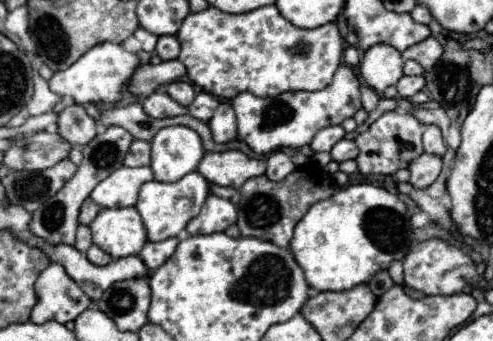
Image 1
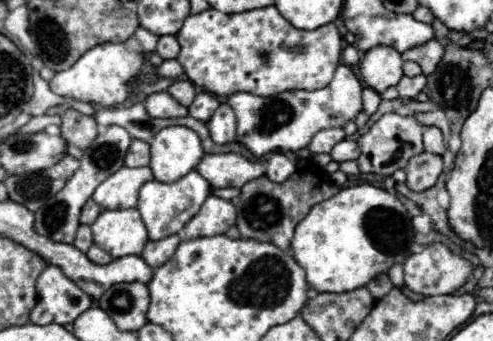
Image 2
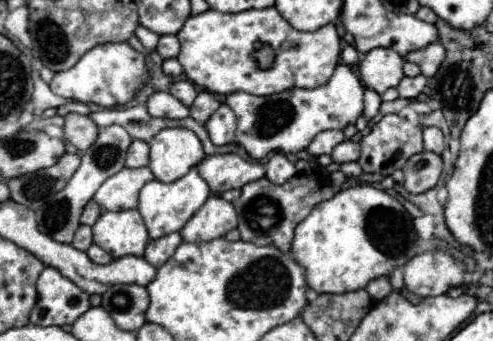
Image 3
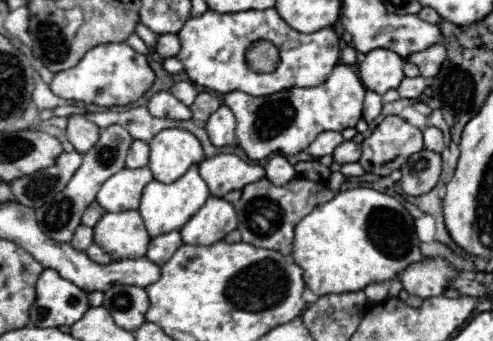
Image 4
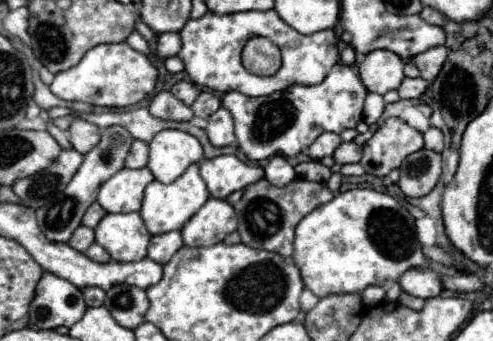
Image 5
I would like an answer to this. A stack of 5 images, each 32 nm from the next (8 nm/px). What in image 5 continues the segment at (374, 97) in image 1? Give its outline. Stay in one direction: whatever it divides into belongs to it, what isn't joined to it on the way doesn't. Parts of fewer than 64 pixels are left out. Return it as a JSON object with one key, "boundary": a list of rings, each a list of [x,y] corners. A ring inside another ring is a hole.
{"boundary":[[[368,94],[364,102],[364,122],[370,126],[374,124],[384,112],[384,98],[380,94]]]}

